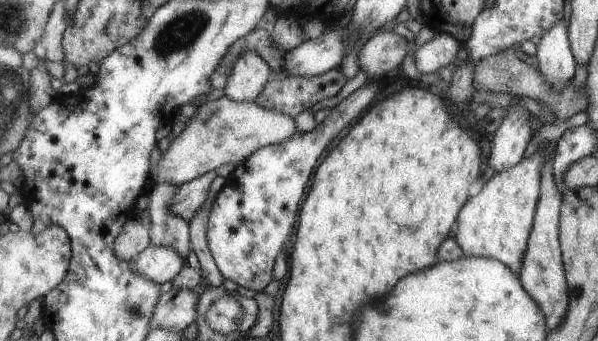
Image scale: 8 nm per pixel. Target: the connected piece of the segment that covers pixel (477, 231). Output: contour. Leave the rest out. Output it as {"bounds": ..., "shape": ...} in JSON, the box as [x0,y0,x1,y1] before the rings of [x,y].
{"bounds":[455,141,557,275],"shape":[[[557,141],[541,144],[531,158],[523,158],[522,162],[519,162],[511,169],[502,172],[495,171],[495,174],[485,184],[479,184],[476,194],[473,194],[458,217],[455,240],[457,240],[466,255],[500,261],[509,266],[517,275],[520,275],[523,262],[525,262],[526,251],[529,249],[530,234],[533,232],[534,215],[537,213],[538,201],[541,197],[542,169],[547,160],[554,155],[557,144]]]}

